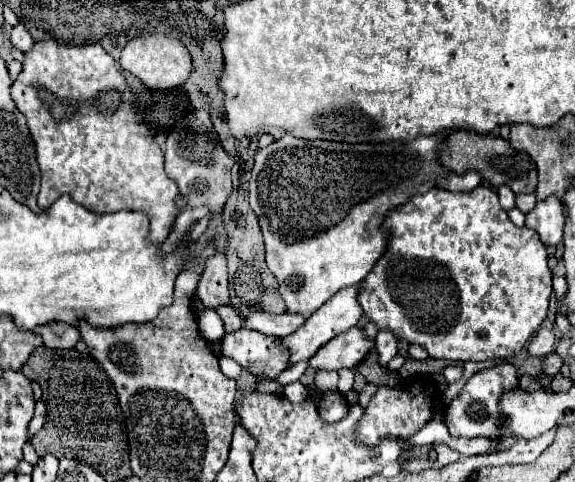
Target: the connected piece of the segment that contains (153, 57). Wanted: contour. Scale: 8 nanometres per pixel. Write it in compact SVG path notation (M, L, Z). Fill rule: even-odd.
M147 34L127 42L127 46L121 52L121 68L137 76L149 88L169 90L169 88L183 86L185 80L189 78L191 56L179 40L169 38L165 34Z

